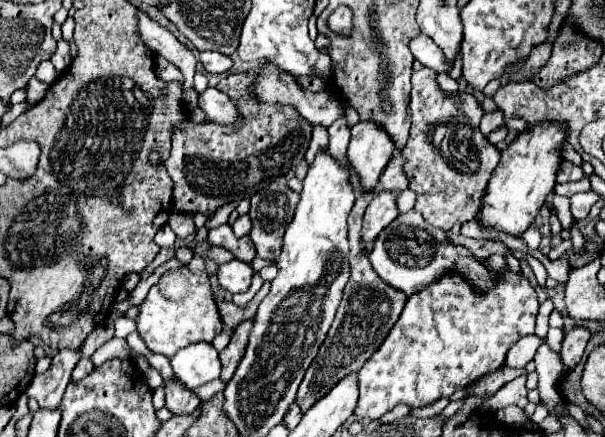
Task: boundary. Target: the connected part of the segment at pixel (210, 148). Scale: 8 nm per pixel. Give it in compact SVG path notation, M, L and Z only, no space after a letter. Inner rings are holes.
M266 61L254 63L244 73L228 75L216 85L218 91L230 97L244 117L240 127L228 127L210 121L200 125L184 121L174 125L172 153L164 163L174 181L174 211L196 211L210 215L226 203L250 199L256 191L268 187L276 175L286 175L304 159L312 135L310 123L306 123L306 119L302 119L294 107L258 103L252 81L262 67L266 67Z

